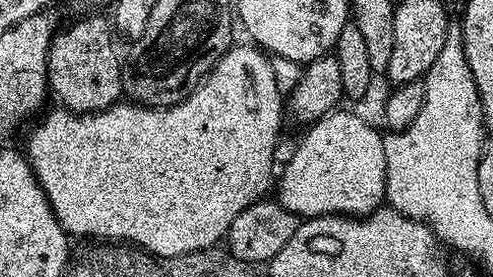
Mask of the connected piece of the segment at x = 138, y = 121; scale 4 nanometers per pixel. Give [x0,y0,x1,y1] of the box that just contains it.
[24,44,279,257]

